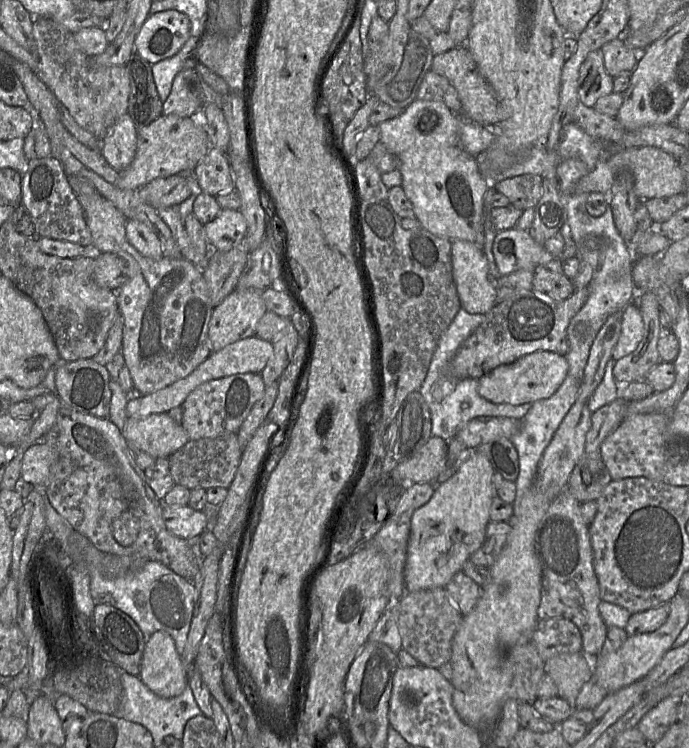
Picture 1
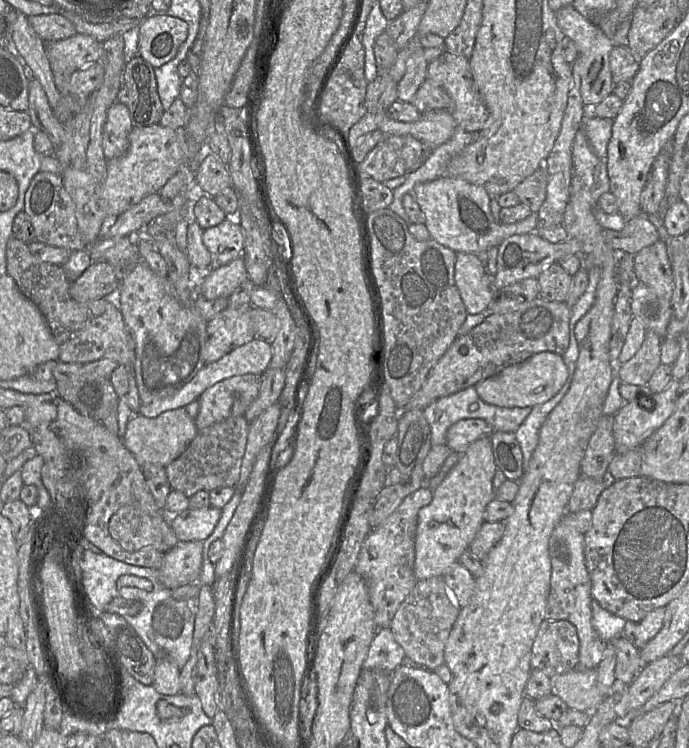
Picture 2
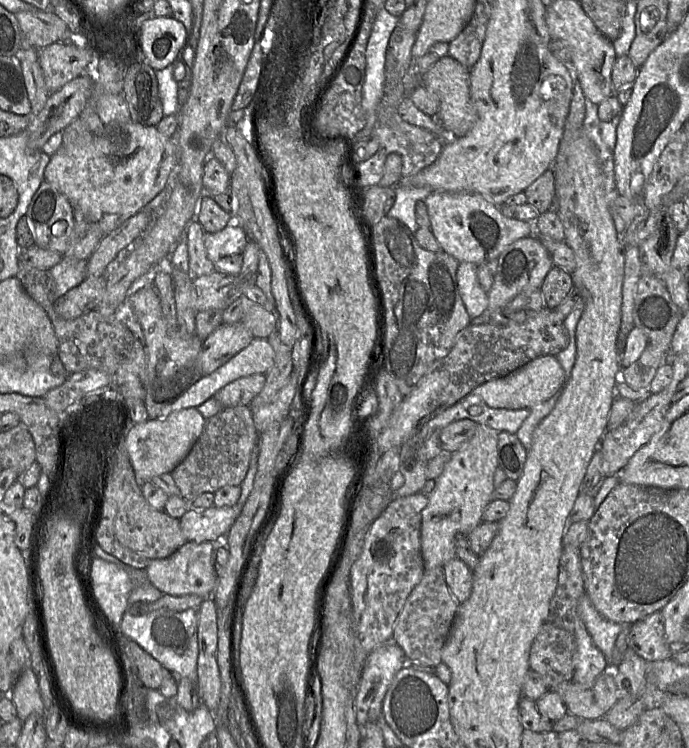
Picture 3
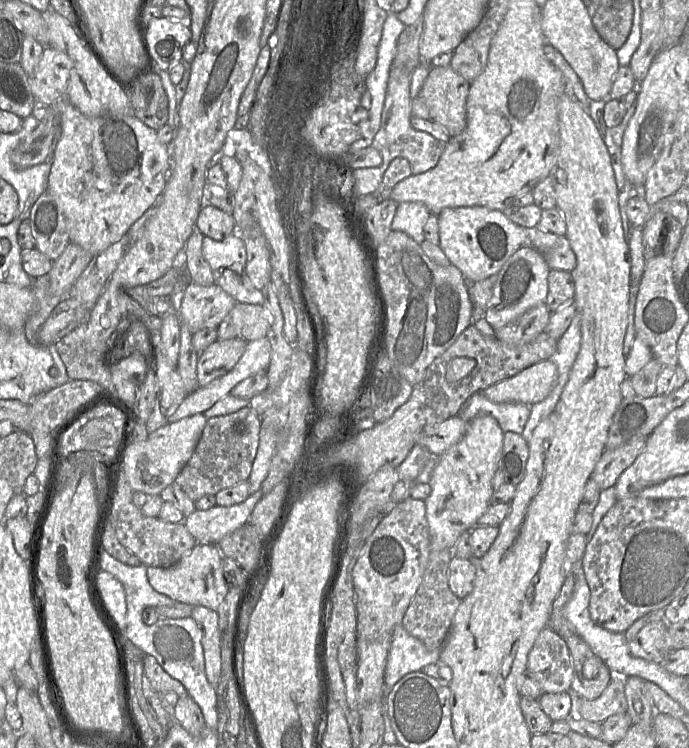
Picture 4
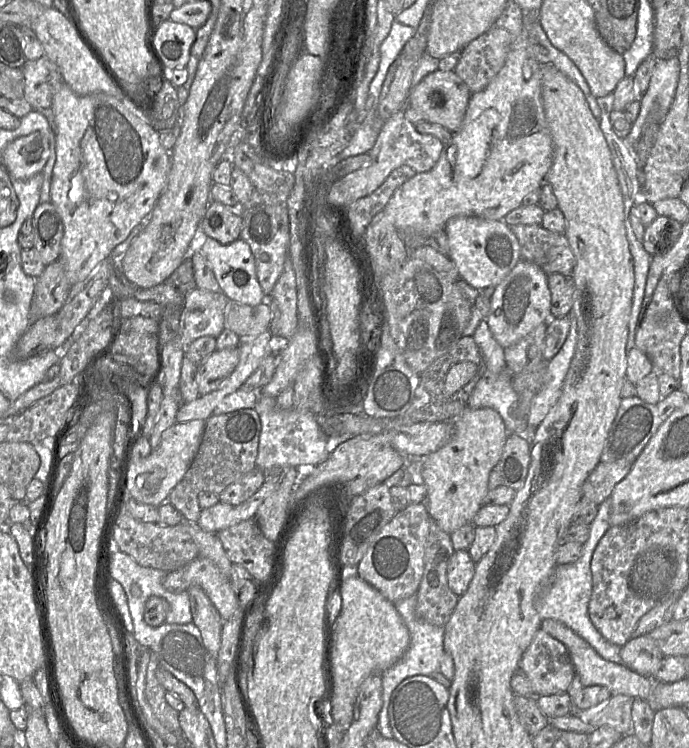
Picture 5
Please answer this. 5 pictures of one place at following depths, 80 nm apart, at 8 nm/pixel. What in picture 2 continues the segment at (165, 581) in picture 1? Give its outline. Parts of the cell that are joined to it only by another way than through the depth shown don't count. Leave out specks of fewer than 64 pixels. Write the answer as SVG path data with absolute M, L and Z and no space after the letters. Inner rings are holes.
M140 567L137 569L151 570L152 576L145 576L152 584L151 591L140 591L135 587L119 589L119 593L126 601L140 602L141 609L136 615L120 611L122 616L137 632L147 648L157 657L169 657L181 669L189 659L193 641L197 598L176 600L170 596L170 589L166 588L159 580L158 569Z

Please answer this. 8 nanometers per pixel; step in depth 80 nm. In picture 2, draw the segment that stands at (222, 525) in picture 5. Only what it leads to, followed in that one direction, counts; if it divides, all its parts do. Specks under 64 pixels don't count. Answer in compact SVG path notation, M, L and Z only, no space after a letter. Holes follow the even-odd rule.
M188 508L179 514L168 516L170 526L179 541L204 541L213 533L221 517L221 509Z

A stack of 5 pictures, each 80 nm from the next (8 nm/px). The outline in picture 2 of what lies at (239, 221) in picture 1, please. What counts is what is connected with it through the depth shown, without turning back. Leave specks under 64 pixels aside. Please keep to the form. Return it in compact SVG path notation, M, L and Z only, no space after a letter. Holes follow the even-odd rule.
M227 216L220 224L205 229L203 243L211 254L212 270L242 256L244 236L236 216Z

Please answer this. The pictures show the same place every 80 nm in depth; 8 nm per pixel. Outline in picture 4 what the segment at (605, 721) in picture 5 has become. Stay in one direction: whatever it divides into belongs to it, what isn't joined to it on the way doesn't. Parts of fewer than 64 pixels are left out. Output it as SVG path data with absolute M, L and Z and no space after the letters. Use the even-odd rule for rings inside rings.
M611 672L606 689L594 700L583 699L570 692L572 699L570 714L573 716L574 713L579 713L583 719L602 724L612 715L627 712L624 680L625 678Z

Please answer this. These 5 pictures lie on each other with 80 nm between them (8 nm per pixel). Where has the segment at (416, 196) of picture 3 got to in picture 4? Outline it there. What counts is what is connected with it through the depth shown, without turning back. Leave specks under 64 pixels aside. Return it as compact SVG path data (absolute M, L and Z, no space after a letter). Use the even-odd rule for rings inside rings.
M422 202L398 203L392 221L392 230L406 233L420 245L425 240L423 228L430 214Z

